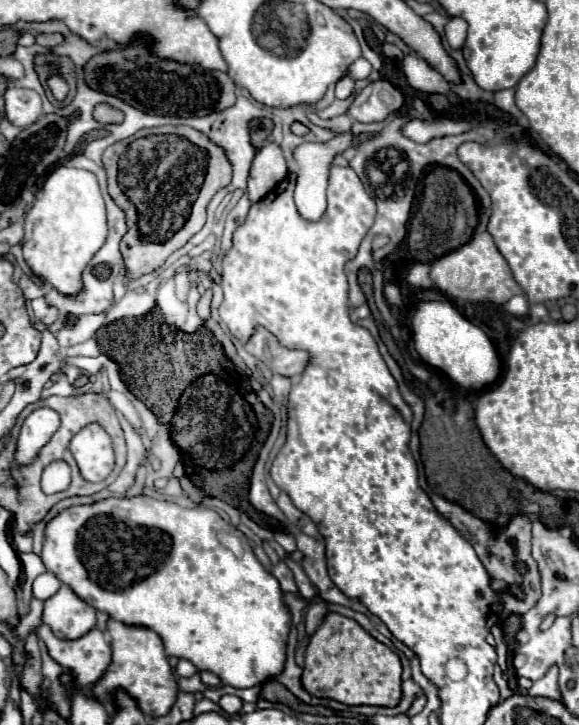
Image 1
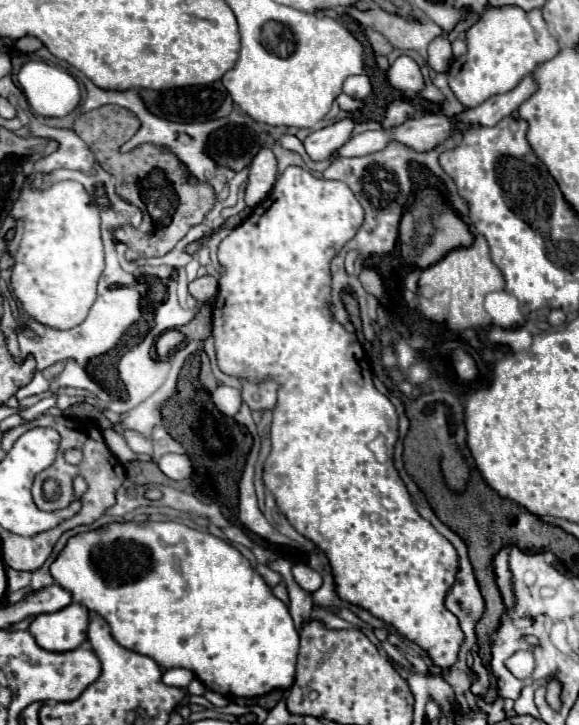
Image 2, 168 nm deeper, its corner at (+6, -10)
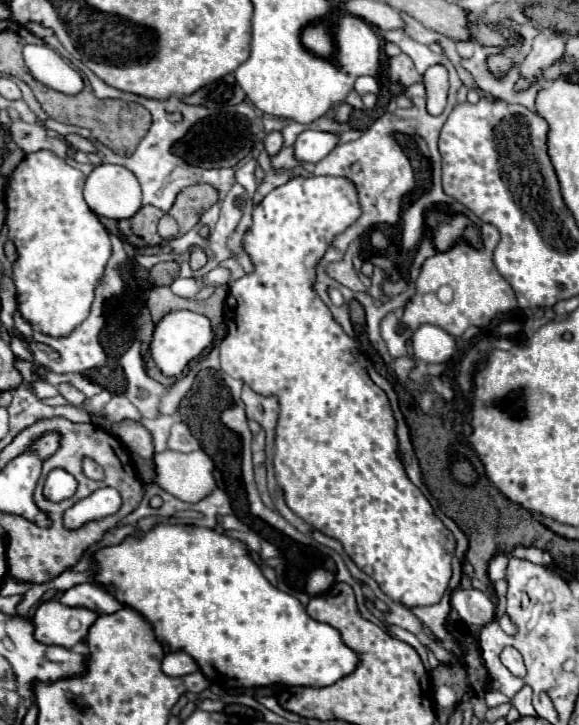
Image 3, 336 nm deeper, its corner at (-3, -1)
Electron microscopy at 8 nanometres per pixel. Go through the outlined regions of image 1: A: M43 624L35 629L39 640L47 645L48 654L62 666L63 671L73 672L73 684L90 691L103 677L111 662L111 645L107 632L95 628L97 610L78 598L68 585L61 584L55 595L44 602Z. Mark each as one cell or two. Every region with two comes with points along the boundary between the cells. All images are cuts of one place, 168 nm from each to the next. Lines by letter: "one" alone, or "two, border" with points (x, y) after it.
A: two, border (43, 624), (45, 623), (61, 638), (77, 638), (92, 627), (94, 628)

